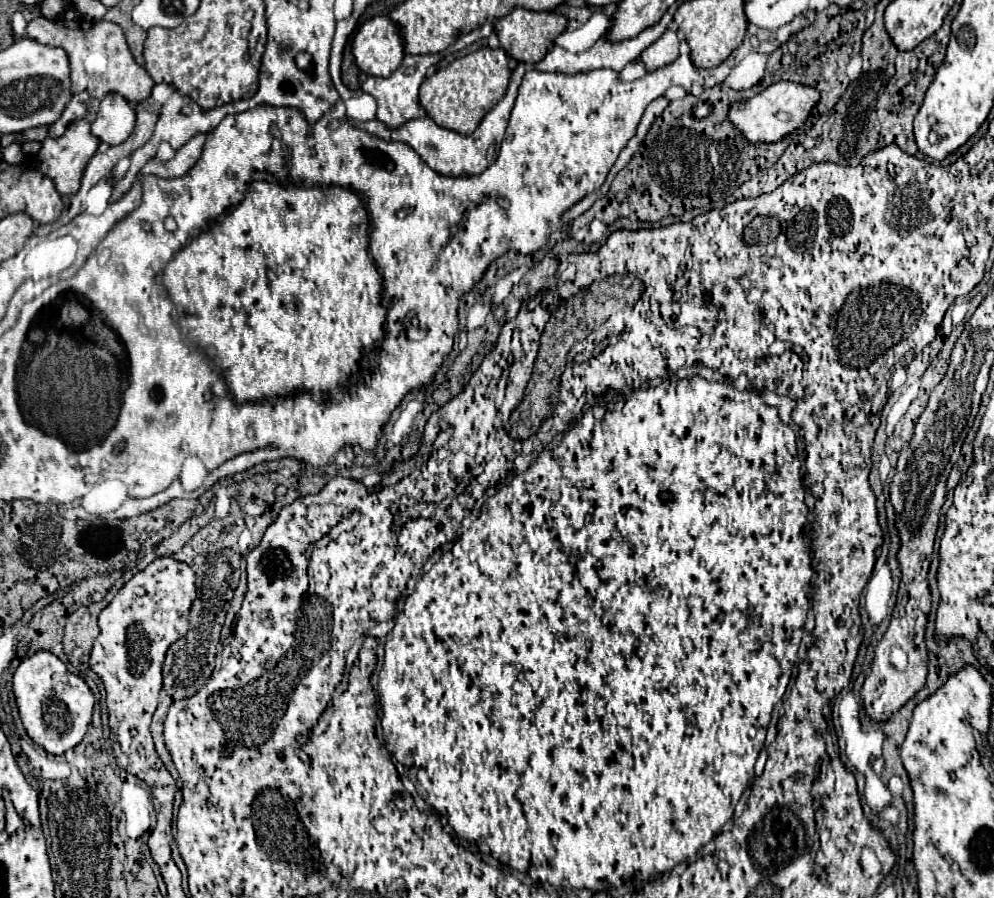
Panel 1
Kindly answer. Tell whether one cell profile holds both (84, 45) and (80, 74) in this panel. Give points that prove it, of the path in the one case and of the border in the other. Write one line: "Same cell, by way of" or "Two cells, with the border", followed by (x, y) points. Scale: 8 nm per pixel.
Same cell, by way of (79, 73)

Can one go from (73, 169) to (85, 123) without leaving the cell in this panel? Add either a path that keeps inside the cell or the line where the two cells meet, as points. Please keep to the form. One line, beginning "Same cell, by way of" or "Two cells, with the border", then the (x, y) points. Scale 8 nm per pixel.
Same cell, by way of (74, 167)

